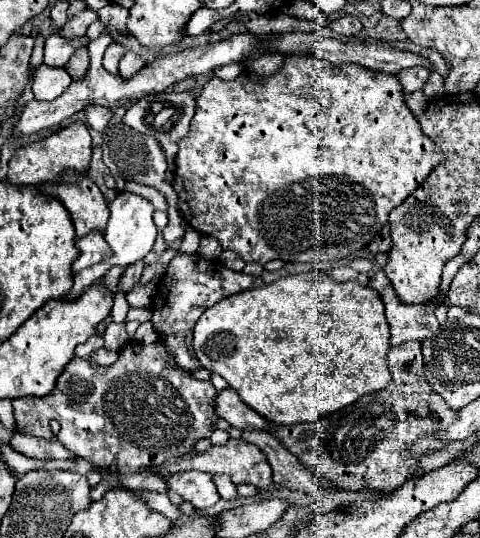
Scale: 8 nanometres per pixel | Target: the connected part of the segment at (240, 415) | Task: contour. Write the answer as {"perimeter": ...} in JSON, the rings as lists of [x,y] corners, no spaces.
{"perimeter":[[[231,388],[219,392],[215,410],[217,410],[219,418],[227,420],[233,428],[241,428],[241,430],[269,430],[269,428],[273,428],[271,422],[267,422],[263,416],[259,416],[253,408],[247,408],[247,404]]]}

